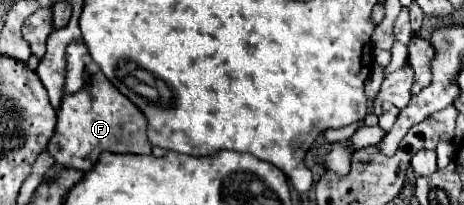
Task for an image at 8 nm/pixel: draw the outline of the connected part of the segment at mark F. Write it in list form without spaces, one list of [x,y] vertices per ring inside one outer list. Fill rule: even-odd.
[[[96,73],[80,91],[66,93],[62,97],[58,125],[52,139],[48,141],[46,151],[54,159],[54,165],[78,171],[88,171],[102,151],[148,155],[152,153],[152,143],[148,139],[148,119],[126,95],[108,83],[104,73]]]

